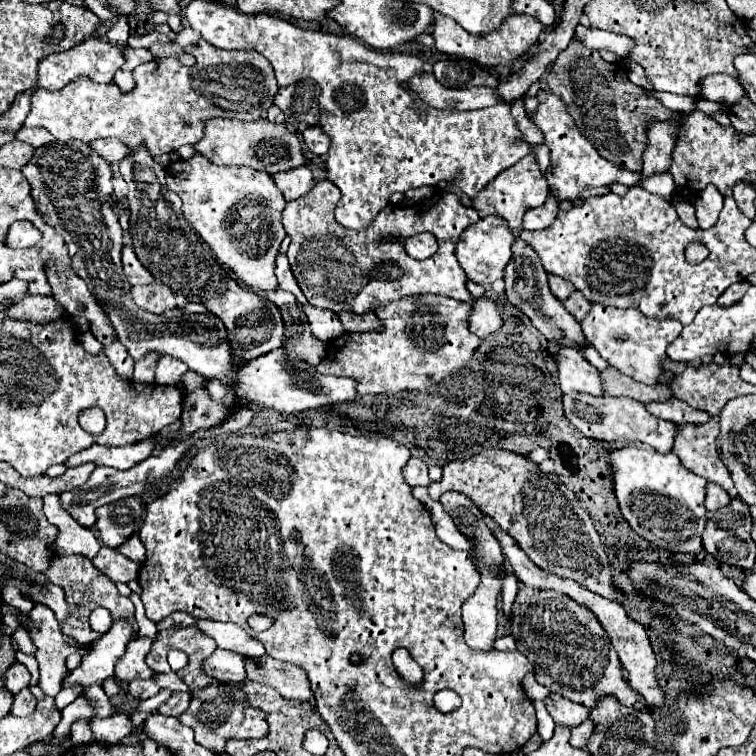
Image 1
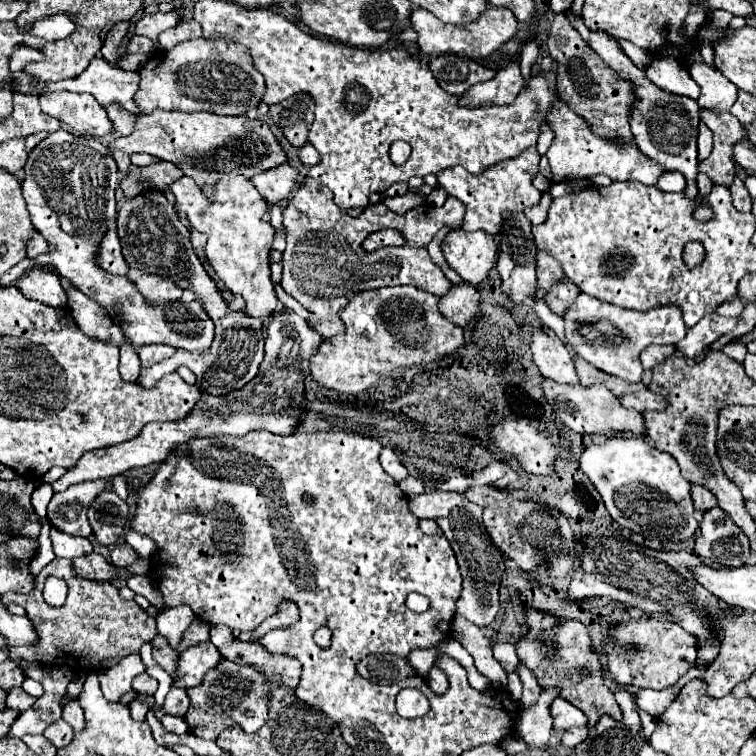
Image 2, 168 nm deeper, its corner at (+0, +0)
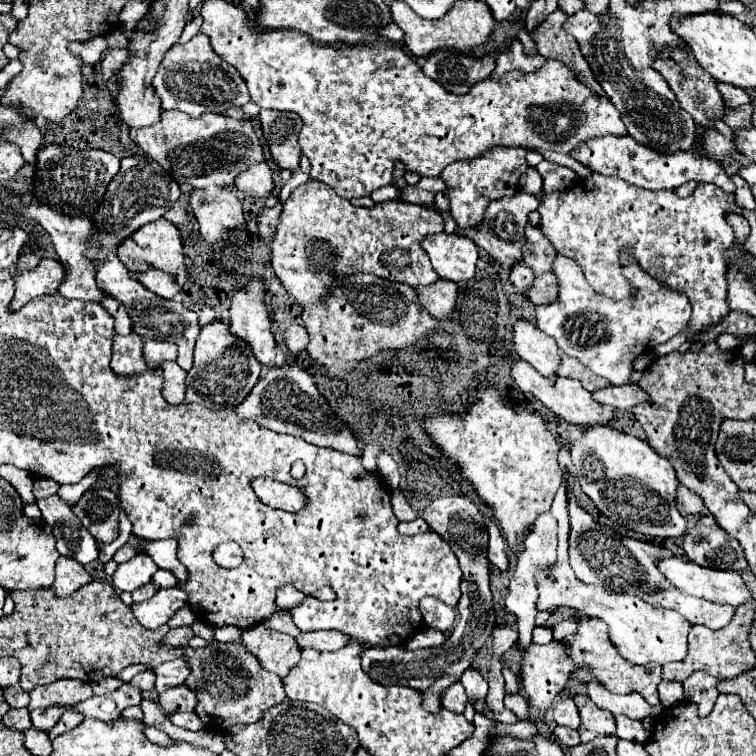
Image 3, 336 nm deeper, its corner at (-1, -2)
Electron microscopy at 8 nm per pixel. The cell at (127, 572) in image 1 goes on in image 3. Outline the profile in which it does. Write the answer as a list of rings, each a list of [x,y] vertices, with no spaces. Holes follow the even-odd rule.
[[[60,556],[56,566],[54,588],[58,596],[70,596],[74,590],[92,582],[92,574],[70,556]]]

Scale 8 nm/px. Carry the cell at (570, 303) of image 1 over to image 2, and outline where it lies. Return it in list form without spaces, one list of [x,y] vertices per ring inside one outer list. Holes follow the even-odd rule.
[[[563,278],[561,282],[549,288],[549,292],[545,294],[545,302],[555,314],[563,314],[575,302],[577,296],[579,296],[577,286],[569,278]]]

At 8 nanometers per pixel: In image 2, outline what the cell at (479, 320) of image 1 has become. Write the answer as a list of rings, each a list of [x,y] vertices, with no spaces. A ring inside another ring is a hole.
[[[467,282],[453,284],[449,288],[449,294],[443,294],[439,298],[439,310],[453,324],[465,326],[473,316],[479,314],[479,294]]]

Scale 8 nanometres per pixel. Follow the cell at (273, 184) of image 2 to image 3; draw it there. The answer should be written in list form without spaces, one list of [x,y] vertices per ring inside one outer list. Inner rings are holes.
[[[266,162],[254,164],[246,172],[242,172],[242,176],[238,176],[236,188],[244,190],[252,198],[268,198],[270,192],[274,190],[272,176],[274,176],[274,170]]]

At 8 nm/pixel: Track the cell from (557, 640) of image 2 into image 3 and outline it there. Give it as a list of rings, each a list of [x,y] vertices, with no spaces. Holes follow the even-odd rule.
[[[576,694],[572,696],[578,710],[582,712],[582,726],[578,728],[582,742],[590,742],[600,734],[614,734],[616,732],[616,720],[608,710],[598,708],[588,696]]]

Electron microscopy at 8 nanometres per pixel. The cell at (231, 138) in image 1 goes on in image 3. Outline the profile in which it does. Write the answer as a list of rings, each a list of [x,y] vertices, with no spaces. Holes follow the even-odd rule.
[[[162,110],[162,118],[158,124],[146,126],[136,130],[134,138],[136,146],[144,150],[148,158],[158,162],[166,172],[174,176],[180,184],[188,184],[190,188],[208,188],[208,186],[234,186],[234,180],[238,178],[240,172],[250,168],[252,164],[264,162],[264,152],[262,144],[256,136],[254,124],[250,120],[234,120],[224,114],[204,114],[200,118],[192,118],[180,110]]]

